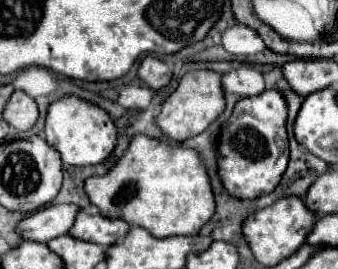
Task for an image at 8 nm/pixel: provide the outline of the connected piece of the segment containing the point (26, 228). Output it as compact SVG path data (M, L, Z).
M50 205L44 207L36 213L32 213L30 217L24 217L18 225L16 225L16 233L22 239L30 239L30 241L50 241L54 237L66 235L68 229L74 223L74 217L80 209L76 205Z

